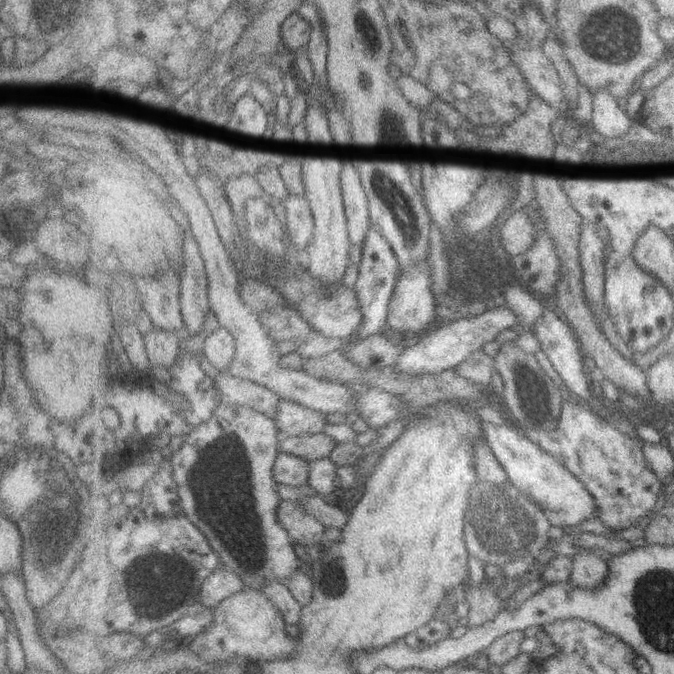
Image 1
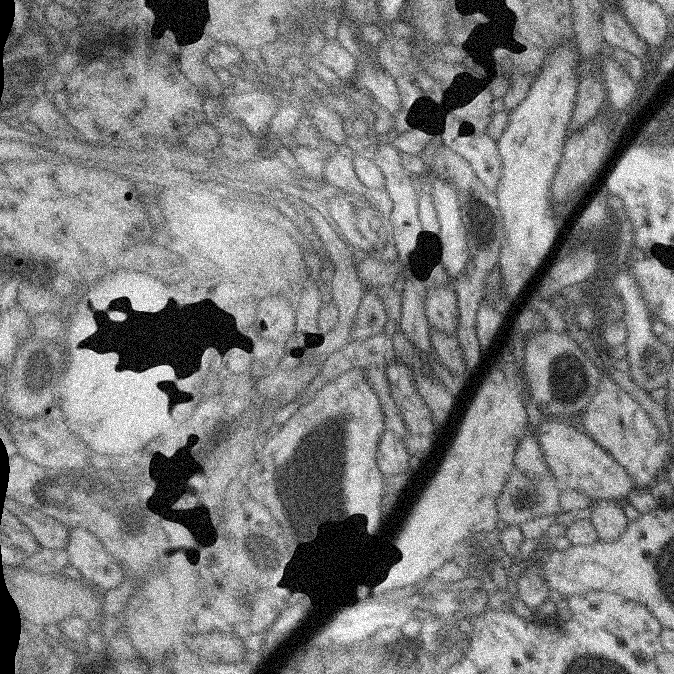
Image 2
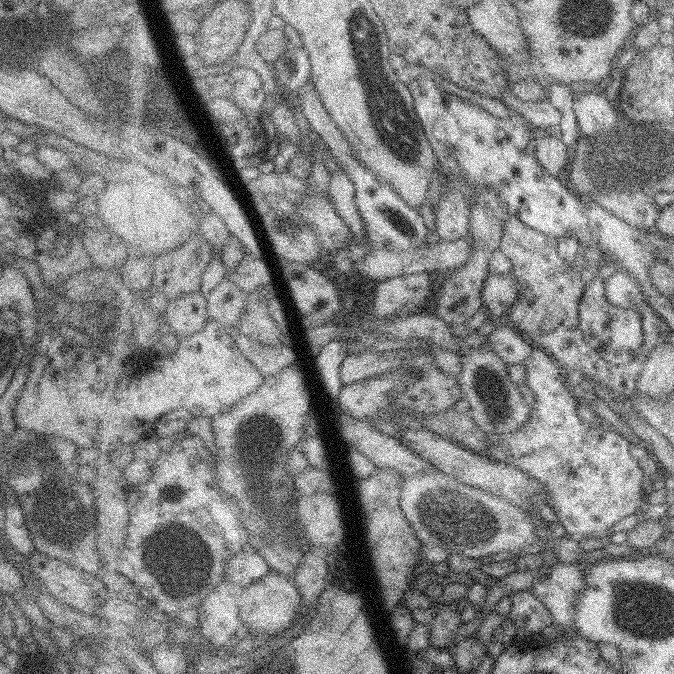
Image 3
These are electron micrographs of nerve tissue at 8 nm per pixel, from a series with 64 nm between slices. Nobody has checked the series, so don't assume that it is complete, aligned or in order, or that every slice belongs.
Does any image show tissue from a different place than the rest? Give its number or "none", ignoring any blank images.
none

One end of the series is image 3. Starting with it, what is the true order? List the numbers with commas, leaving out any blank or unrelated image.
3, 1, 2

